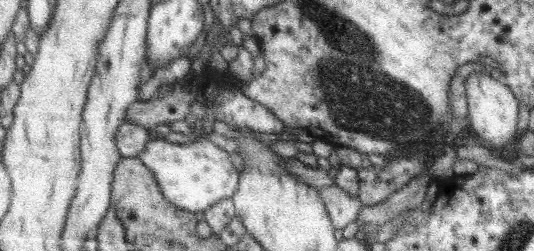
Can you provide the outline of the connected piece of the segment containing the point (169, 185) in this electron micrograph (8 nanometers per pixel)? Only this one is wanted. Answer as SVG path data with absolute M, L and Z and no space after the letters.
M157 136L148 145L148 148L139 156L155 172L163 186L164 194L170 202L176 203L183 210L198 213L212 209L216 203L233 198L241 187L241 172L235 165L233 154L220 148L218 144L209 140L208 136L200 137L198 141L191 143L178 144L170 142L163 137Z

